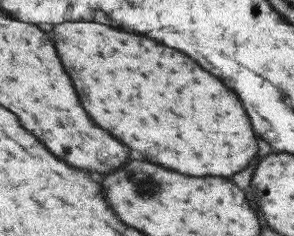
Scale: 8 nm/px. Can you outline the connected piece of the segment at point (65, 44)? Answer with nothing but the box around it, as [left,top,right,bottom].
[54,21,258,177]

